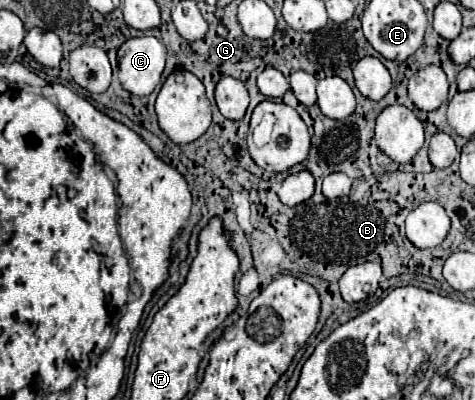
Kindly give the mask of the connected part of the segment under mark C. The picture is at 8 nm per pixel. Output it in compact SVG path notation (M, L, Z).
M153 36L129 38L119 48L117 78L123 88L137 96L147 96L161 82L165 68L165 48Z

